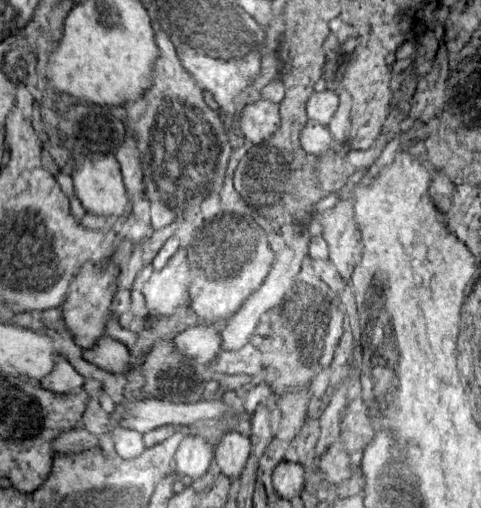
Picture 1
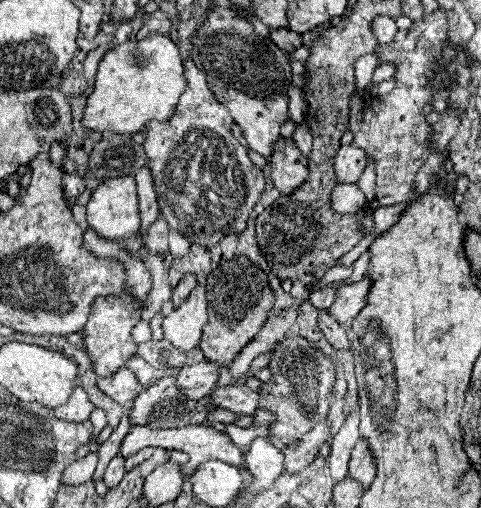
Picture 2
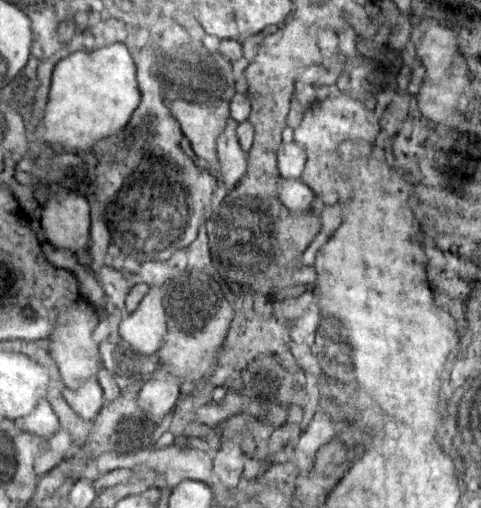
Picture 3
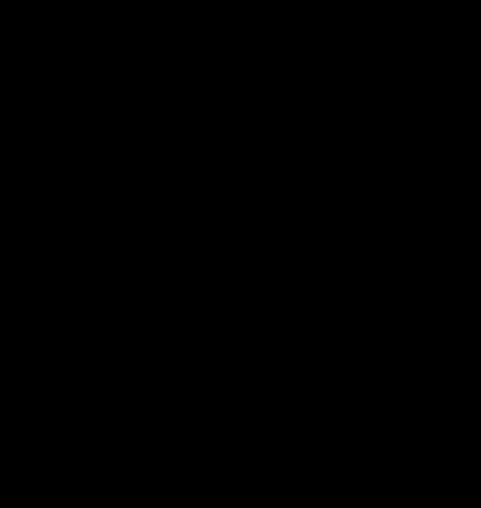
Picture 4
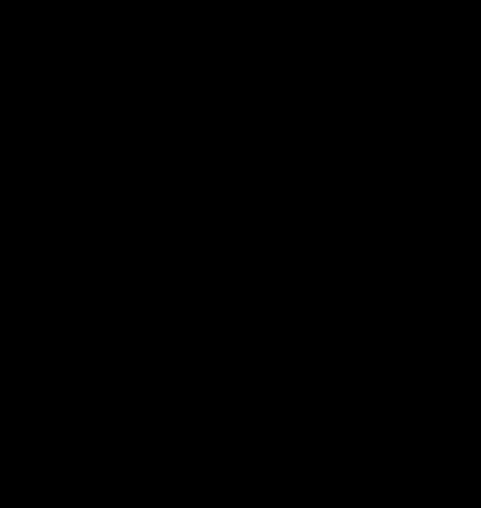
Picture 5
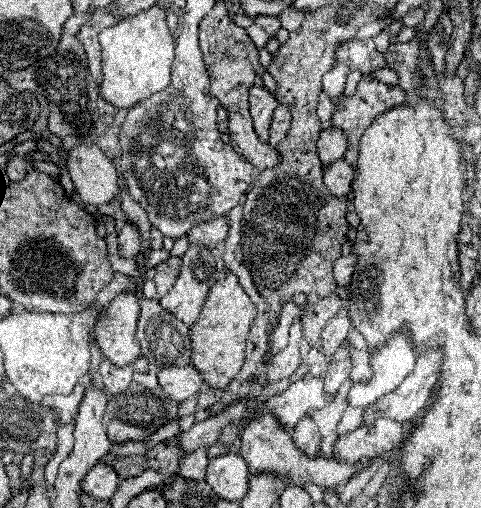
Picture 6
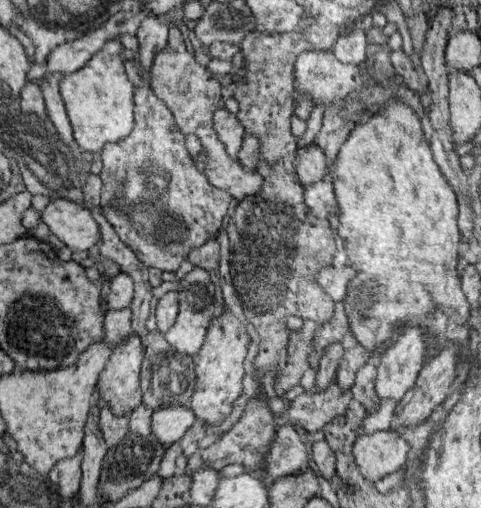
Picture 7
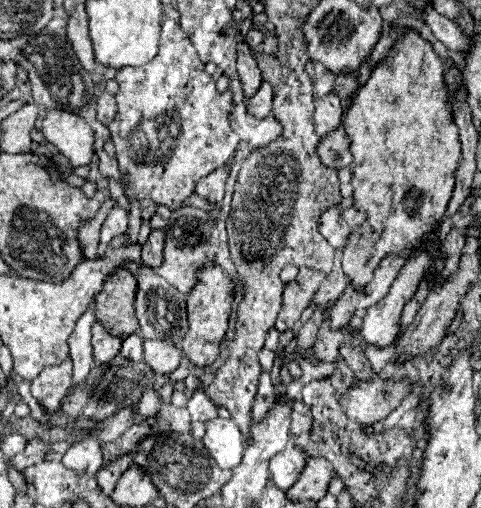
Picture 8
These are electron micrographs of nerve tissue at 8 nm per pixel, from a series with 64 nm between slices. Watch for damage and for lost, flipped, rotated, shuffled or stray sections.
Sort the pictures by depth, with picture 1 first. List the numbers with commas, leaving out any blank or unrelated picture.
1, 2, 3, 6, 7, 8

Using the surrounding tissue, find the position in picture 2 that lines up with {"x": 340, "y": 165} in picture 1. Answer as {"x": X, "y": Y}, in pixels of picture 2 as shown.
{"x": 368, "y": 221}

